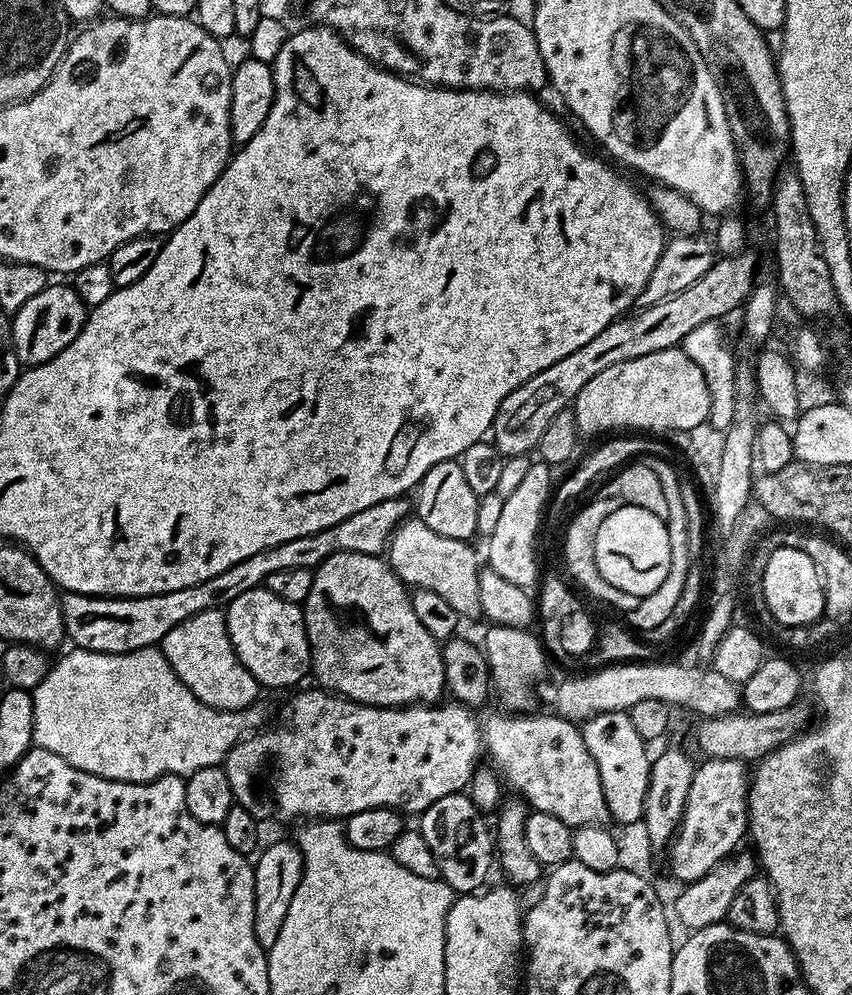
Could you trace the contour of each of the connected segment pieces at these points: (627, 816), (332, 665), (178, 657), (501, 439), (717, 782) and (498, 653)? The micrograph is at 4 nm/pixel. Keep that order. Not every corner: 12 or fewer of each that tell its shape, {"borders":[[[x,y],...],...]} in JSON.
{"borders":[[[627,712],[583,721],[614,820],[644,819],[646,741]],[[335,552],[302,607],[321,689],[445,695],[441,645],[387,559]],[[221,609],[186,618],[158,645],[206,706],[257,703]],[[745,250],[694,286],[621,316],[498,406],[505,458],[539,449],[590,378],[737,311],[757,279]],[[705,759],[666,849],[684,884],[748,830],[747,763]],[[492,624],[484,656],[505,709],[536,704],[546,649],[528,628]]]}

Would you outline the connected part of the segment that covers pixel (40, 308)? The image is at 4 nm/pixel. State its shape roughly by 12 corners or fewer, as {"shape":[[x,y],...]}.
{"shape":[[49,283],[12,317],[21,365],[45,364],[78,338],[89,309]]}

